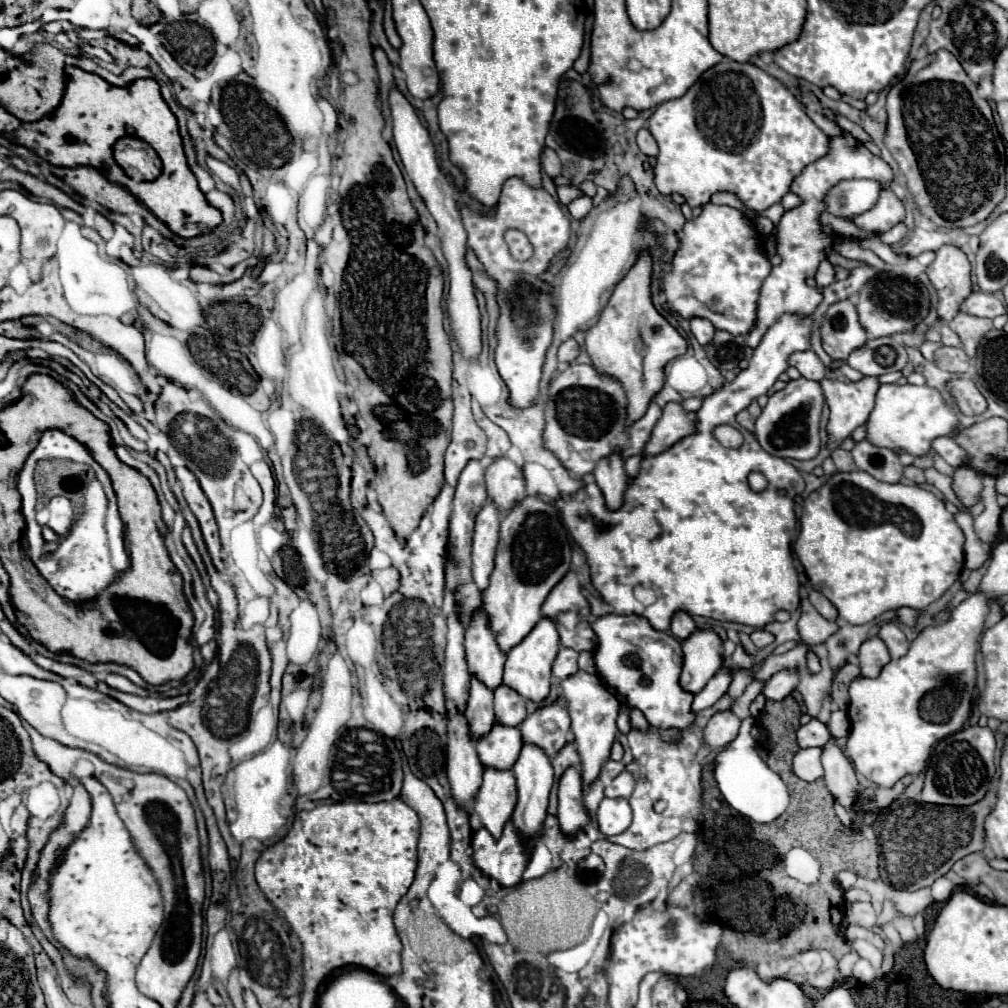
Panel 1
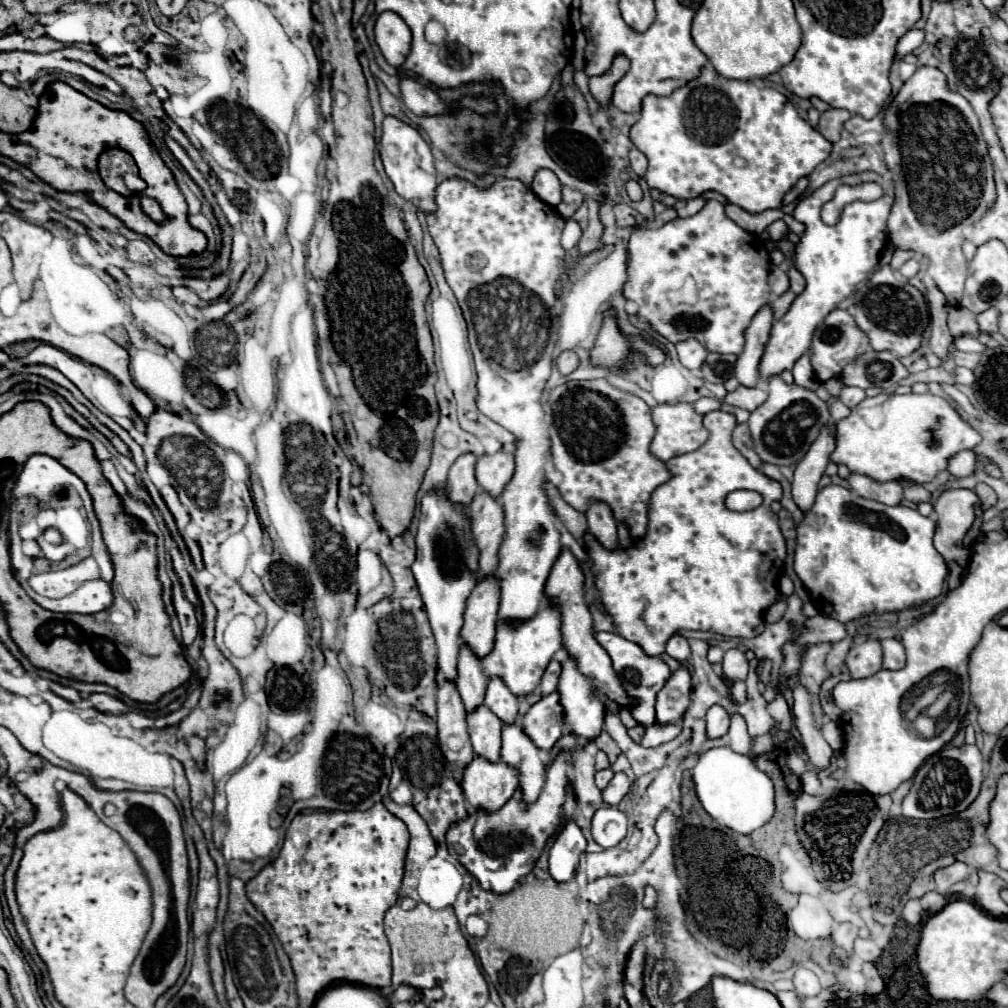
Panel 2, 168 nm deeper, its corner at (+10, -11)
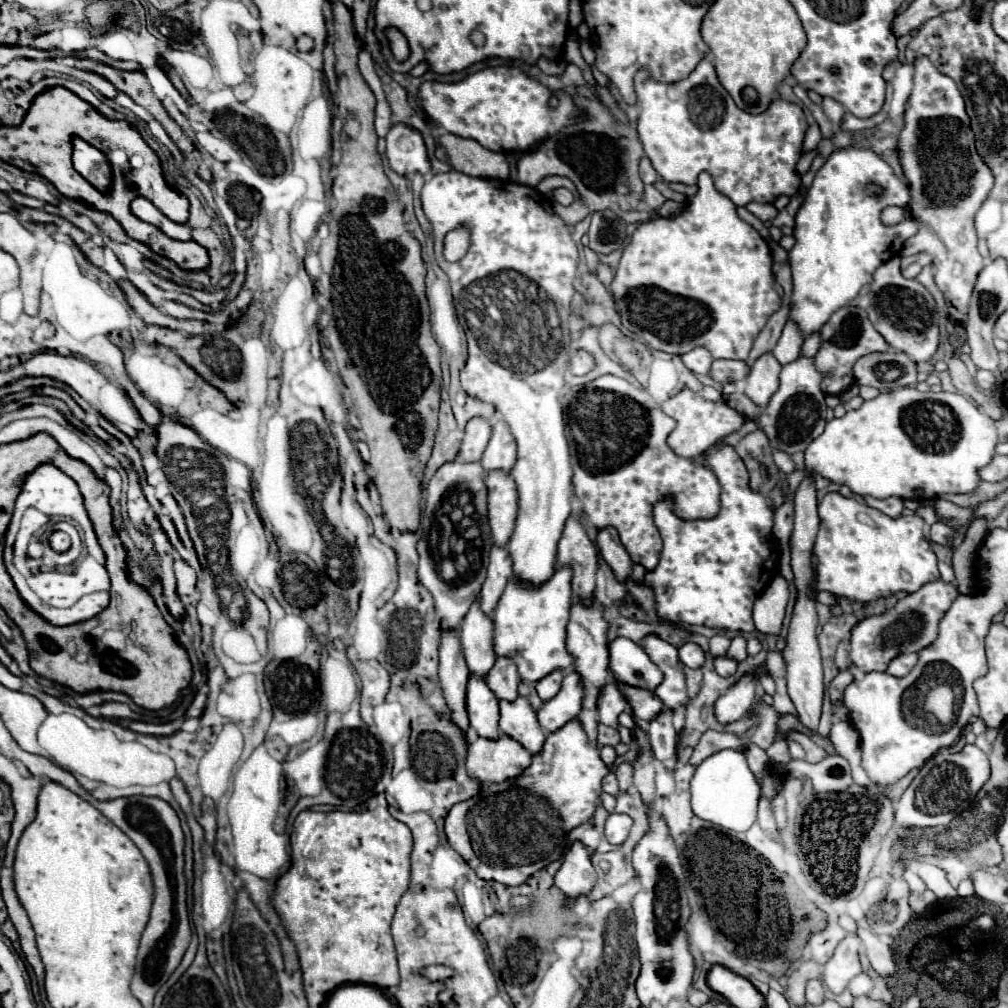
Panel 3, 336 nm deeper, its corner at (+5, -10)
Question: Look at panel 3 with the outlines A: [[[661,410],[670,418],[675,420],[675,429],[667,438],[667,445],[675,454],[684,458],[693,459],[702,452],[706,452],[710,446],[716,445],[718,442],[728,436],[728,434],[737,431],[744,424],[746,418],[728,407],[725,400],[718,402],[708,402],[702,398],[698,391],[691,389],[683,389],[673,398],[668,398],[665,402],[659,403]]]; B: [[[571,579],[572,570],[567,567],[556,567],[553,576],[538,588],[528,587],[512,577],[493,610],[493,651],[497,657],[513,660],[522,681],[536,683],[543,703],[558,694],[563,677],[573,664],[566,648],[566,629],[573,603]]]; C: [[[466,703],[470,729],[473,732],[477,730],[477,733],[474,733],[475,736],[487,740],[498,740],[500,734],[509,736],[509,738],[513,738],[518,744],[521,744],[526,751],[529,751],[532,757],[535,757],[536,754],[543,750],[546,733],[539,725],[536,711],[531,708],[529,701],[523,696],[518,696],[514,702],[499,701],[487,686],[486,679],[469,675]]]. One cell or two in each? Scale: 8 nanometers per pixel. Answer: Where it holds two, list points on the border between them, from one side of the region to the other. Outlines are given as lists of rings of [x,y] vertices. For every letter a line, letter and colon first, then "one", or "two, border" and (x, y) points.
A: one
B: two, border (567, 670), (556, 668), (535, 682)
C: two, border (500, 701), (498, 703), (498, 730), (500, 733)

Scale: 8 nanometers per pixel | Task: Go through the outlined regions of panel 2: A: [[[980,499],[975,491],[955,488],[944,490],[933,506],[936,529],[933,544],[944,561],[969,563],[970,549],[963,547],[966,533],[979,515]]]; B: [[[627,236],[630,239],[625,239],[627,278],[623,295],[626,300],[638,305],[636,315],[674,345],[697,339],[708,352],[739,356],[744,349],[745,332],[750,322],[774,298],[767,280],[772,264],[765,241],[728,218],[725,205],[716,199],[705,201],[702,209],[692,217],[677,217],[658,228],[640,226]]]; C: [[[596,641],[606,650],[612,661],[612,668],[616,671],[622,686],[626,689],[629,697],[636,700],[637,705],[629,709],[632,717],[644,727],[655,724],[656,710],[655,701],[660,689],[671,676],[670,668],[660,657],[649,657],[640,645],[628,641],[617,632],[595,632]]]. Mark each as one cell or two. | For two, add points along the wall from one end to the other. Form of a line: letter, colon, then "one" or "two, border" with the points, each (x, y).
A: one
B: one
C: one

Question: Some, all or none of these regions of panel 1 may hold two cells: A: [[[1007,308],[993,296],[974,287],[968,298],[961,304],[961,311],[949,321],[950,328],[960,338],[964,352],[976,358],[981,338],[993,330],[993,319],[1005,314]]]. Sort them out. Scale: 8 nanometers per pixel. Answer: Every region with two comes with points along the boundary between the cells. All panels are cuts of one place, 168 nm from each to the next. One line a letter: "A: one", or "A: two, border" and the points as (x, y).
A: two, border (961, 311), (963, 310), (970, 315), (985, 316), (992, 319)

